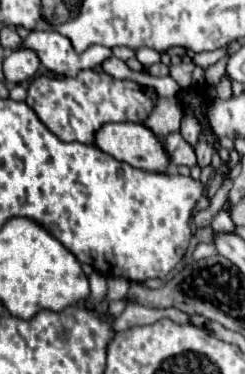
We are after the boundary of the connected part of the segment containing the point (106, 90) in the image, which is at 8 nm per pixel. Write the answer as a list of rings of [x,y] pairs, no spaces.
[[[81,70],[79,76],[75,78],[55,78],[55,76],[37,76],[31,80],[29,90],[27,90],[27,106],[37,112],[41,122],[61,140],[65,142],[83,142],[83,144],[93,144],[93,136],[99,130],[101,124],[107,122],[143,122],[151,108],[155,104],[155,90],[147,88],[147,92],[139,90],[137,82],[131,80],[115,80],[113,76],[105,72],[95,72],[95,70]]]

